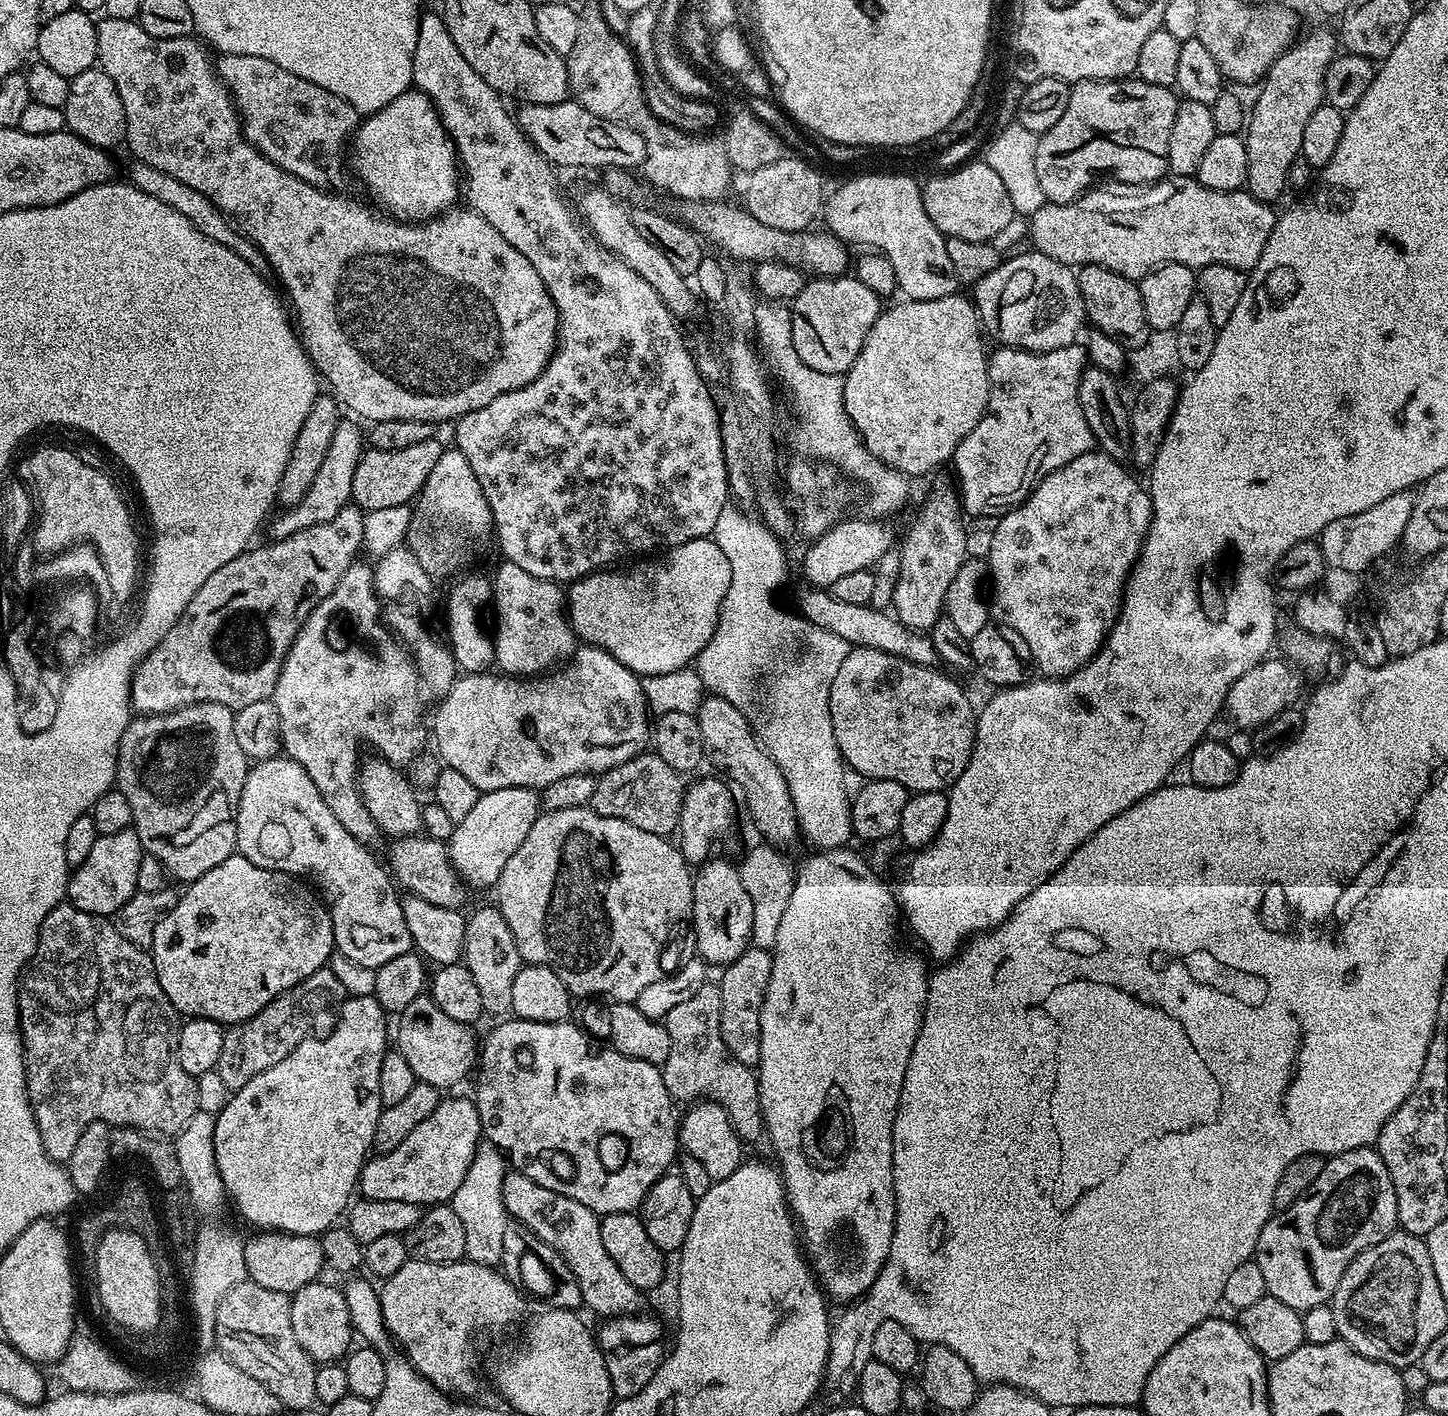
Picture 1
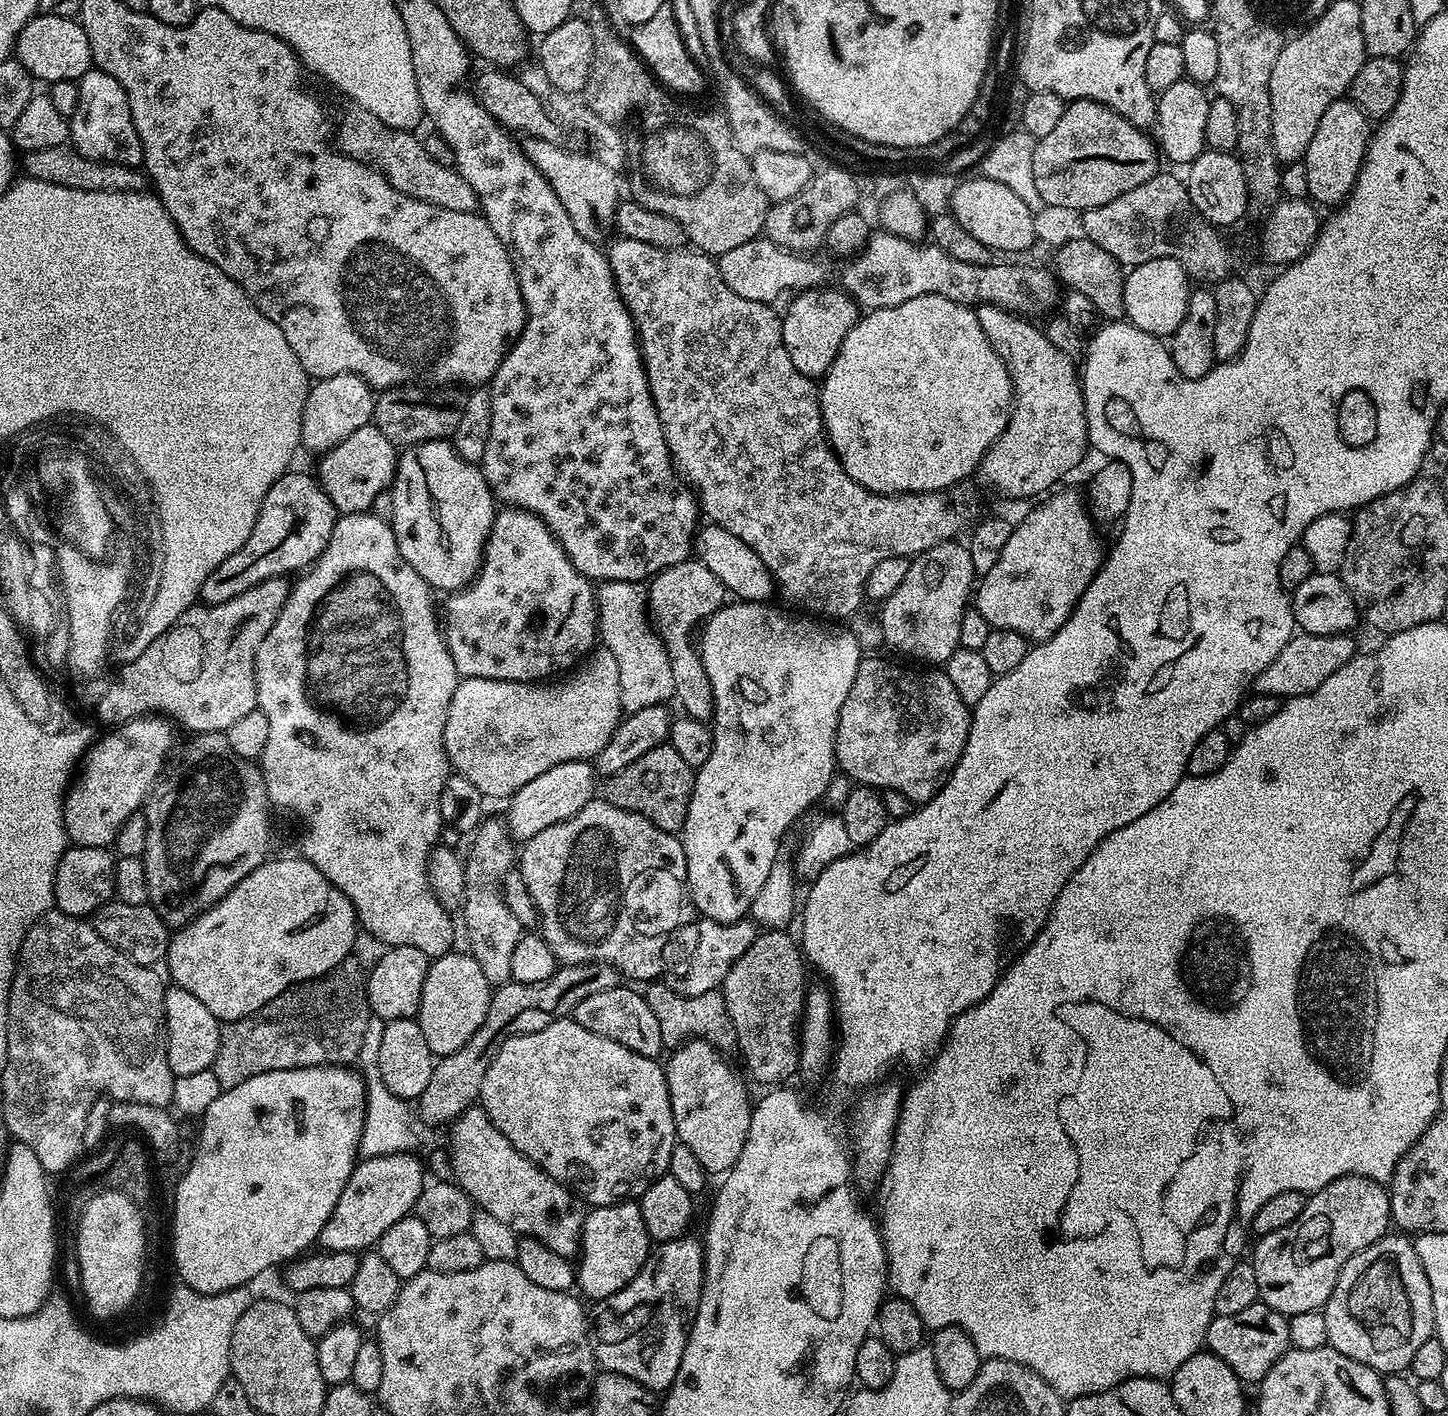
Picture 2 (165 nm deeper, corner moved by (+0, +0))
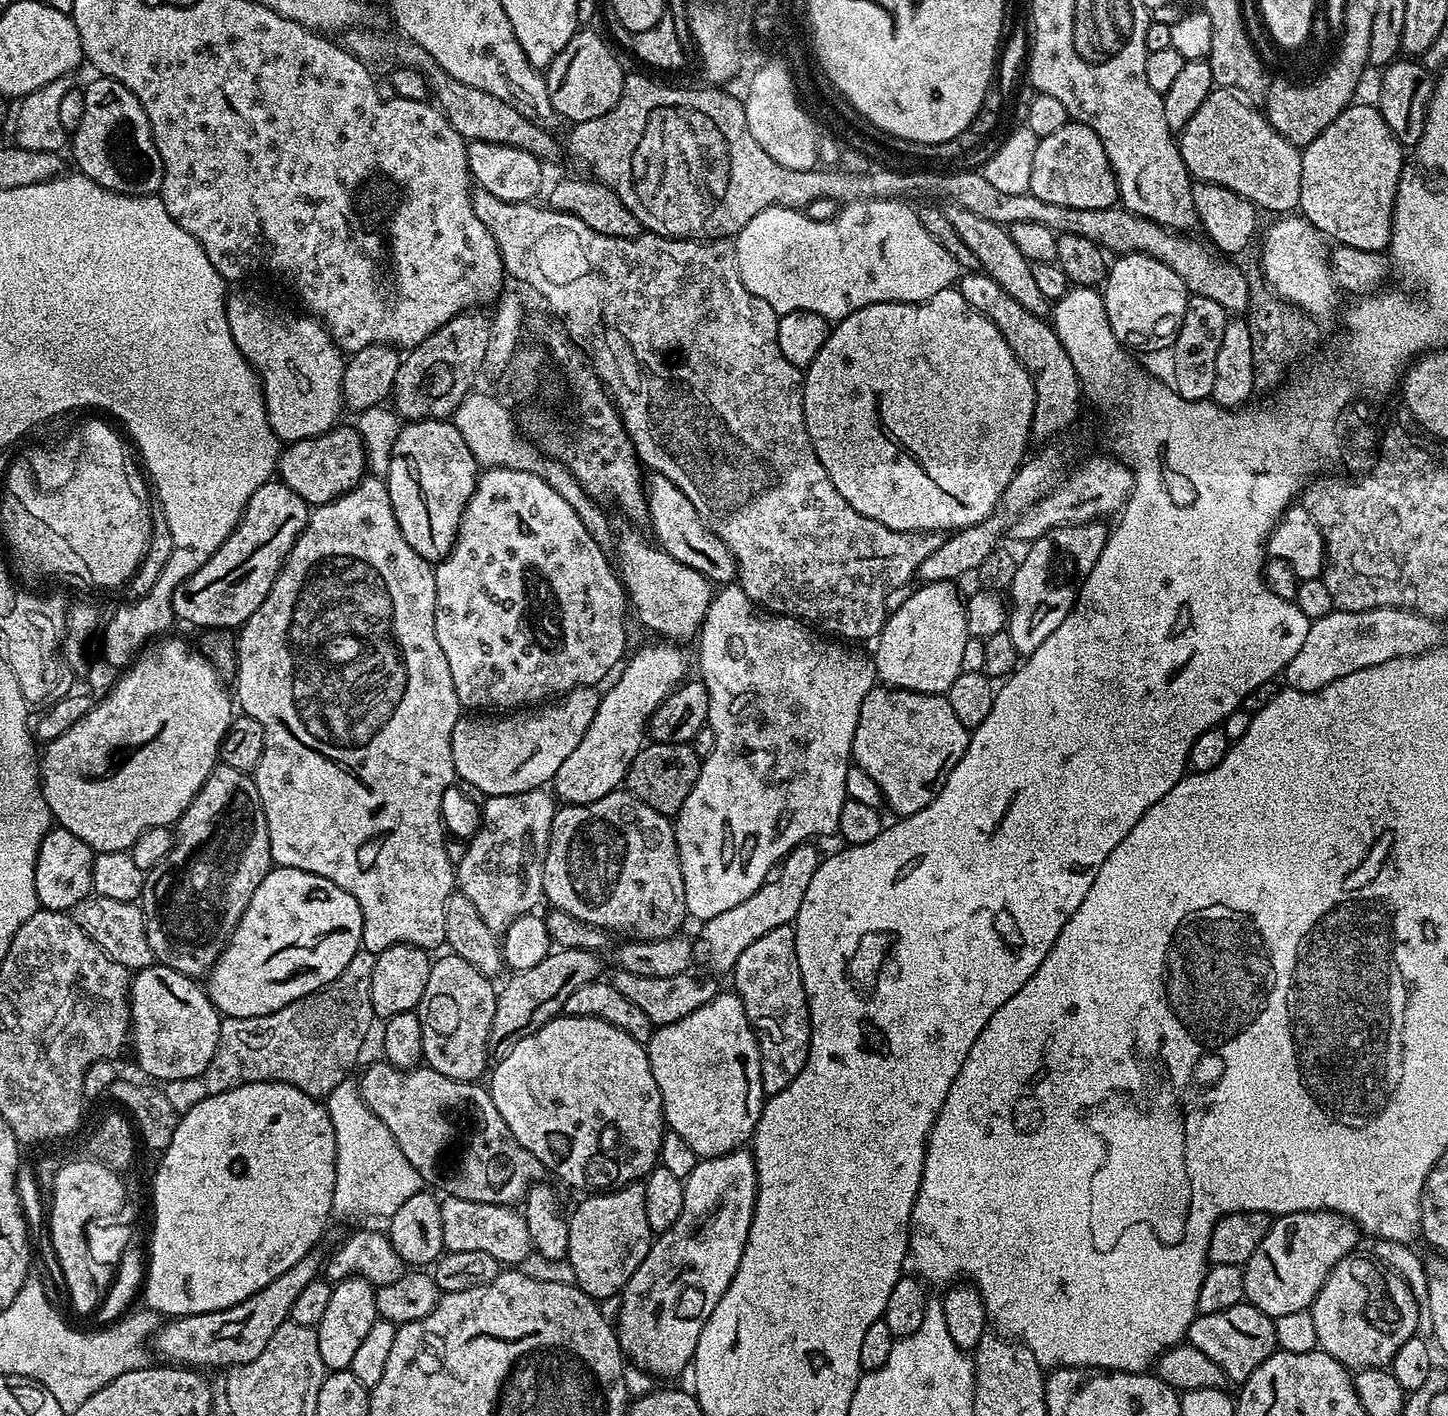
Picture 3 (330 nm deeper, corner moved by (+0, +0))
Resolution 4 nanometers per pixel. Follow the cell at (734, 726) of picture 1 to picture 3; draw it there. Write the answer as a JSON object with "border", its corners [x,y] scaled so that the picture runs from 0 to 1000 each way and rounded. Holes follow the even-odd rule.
{"border":[[[431,376],[425,379],[424,393],[428,395],[427,398],[427,407],[428,412],[431,413],[433,423],[435,424],[435,429],[439,431],[439,435],[448,444],[450,446],[454,446],[454,450],[458,451],[461,453],[472,453],[470,452],[475,452],[481,448],[483,441],[485,441],[489,429],[493,420],[492,413],[485,405],[482,405],[482,403],[477,403],[477,400],[474,400],[471,397],[468,397],[468,394],[463,394],[463,391],[460,391],[452,383],[444,381],[439,376]]]}

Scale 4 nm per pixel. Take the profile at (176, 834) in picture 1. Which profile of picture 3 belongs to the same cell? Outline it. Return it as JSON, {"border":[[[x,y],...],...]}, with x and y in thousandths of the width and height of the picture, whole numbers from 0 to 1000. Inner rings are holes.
{"border":[[[150,539],[130,571],[122,580],[117,603],[102,617],[99,622],[98,641],[102,649],[106,676],[129,689],[143,690],[149,677],[155,673],[161,657],[165,654],[173,634],[175,634],[175,629],[178,629],[181,620],[184,620],[188,612],[186,589],[176,550],[171,545],[162,544],[162,541]]]}

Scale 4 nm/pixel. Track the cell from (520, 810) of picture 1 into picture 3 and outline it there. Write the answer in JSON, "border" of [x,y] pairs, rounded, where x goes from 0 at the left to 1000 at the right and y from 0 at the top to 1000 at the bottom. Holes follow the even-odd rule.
{"border":[[[464,453],[453,454],[456,455],[448,455],[437,463],[436,461],[427,472],[428,478],[421,484],[420,489],[415,491],[407,516],[399,524],[396,532],[385,541],[385,547],[380,552],[385,566],[392,569],[413,566],[413,564],[419,564],[419,561],[426,559],[433,552],[435,538],[446,525],[448,506],[476,477],[475,466],[470,458],[472,457]]]}

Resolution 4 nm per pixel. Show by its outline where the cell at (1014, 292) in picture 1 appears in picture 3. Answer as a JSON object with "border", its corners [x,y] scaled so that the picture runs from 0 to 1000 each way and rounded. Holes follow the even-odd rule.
{"border":[[[622,140],[596,141],[584,144],[578,149],[577,154],[570,157],[562,157],[562,154],[559,154],[557,149],[555,148],[535,145],[526,148],[526,151],[521,151],[521,154],[518,154],[518,157],[515,157],[515,160],[512,160],[511,165],[507,167],[507,172],[508,173],[508,190],[512,196],[512,202],[515,202],[515,205],[518,205],[518,208],[521,208],[521,210],[526,210],[526,213],[529,213],[529,216],[532,216],[532,219],[535,219],[539,223],[546,220],[561,220],[570,227],[579,227],[602,215],[611,215],[612,213],[635,215],[638,212],[645,210],[645,208],[648,208],[648,205],[658,203],[664,194],[662,185],[659,185],[659,182],[656,182],[656,179],[653,179],[653,177],[651,177],[651,174],[648,174],[648,171],[645,171],[645,168],[642,168],[642,165],[640,165],[640,162],[637,161],[635,156],[635,149],[632,146],[630,148],[627,143]]]}

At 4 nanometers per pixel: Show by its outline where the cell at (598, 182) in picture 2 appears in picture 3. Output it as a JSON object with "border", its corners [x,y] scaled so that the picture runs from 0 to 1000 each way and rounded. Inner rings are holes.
{"border":[[[246,18],[238,22],[238,28],[236,28],[237,33],[240,34],[242,38],[244,38],[252,44],[257,44],[259,40],[268,40],[271,37],[271,41],[274,42],[273,44],[274,46],[294,52],[296,54],[296,64],[298,70],[305,81],[309,84],[311,89],[314,89],[314,92],[316,92],[316,95],[320,96],[321,100],[329,99],[330,100],[351,102],[352,104],[367,107],[372,112],[383,109],[384,102],[377,94],[379,93],[377,93],[374,88],[369,88],[368,85],[364,85],[360,81],[358,81],[358,78],[349,75],[349,72],[347,72],[347,69],[341,69],[341,66],[336,66],[336,64],[330,64],[330,61],[322,61],[311,52],[308,52],[308,49],[305,49],[305,47],[302,47],[302,44],[300,44],[300,41],[297,41],[297,38],[294,38],[294,35],[291,35],[291,32],[278,30],[279,31],[273,31],[271,34],[269,29],[265,28],[264,26],[259,25],[257,23],[251,23],[250,20],[251,19]]]}

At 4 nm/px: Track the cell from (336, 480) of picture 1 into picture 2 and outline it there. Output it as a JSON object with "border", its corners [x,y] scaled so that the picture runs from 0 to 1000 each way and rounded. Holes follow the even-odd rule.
{"border":[[[204,333],[197,333],[189,343],[186,343],[186,349],[184,349],[181,360],[178,360],[178,369],[175,369],[170,386],[159,391],[159,394],[140,411],[138,424],[140,426],[159,425],[159,422],[164,422],[164,419],[173,417],[173,414],[178,414],[178,411],[212,402],[224,391],[233,367],[232,358],[218,335]]]}

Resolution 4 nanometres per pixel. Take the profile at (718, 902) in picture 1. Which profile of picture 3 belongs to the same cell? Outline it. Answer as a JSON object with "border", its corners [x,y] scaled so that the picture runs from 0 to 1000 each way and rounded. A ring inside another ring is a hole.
{"border":[[[500,414],[492,420],[489,433],[486,437],[485,441],[483,441],[482,447],[482,453],[483,452],[483,475],[483,480],[488,484],[489,488],[489,510],[488,513],[493,516],[494,523],[493,524],[493,530],[490,530],[490,532],[485,535],[483,546],[482,547],[482,552],[479,552],[479,555],[477,558],[477,561],[474,564],[474,566],[471,566],[470,573],[465,577],[465,584],[467,585],[467,600],[470,604],[470,614],[471,614],[471,623],[472,624],[472,631],[474,631],[474,640],[475,641],[474,646],[478,647],[481,651],[485,651],[490,648],[496,648],[496,645],[501,645],[501,643],[504,643],[507,640],[510,640],[510,637],[515,637],[515,634],[518,634],[518,631],[521,631],[526,625],[531,621],[532,617],[530,615],[535,614],[537,609],[541,608],[541,605],[550,599],[552,596],[560,594],[561,590],[572,590],[578,587],[580,584],[580,576],[581,575],[581,569],[583,566],[586,564],[584,561],[584,547],[587,540],[589,539],[588,536],[588,522],[590,521],[590,516],[593,513],[593,504],[595,501],[595,493],[598,493],[598,490],[606,482],[606,478],[605,476],[605,470],[602,465],[599,466],[597,463],[593,463],[591,460],[588,460],[582,454],[578,453],[575,451],[570,451],[566,446],[561,445],[559,441],[556,441],[555,438],[550,438],[548,435],[540,435],[538,432],[532,432],[524,429],[520,424],[517,422],[510,414]]]}

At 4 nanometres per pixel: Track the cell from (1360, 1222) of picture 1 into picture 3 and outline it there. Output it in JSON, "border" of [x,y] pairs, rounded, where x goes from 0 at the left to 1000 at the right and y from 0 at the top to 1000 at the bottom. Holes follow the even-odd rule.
{"border":[[[892,856],[887,859],[879,861],[878,867],[872,874],[869,883],[858,893],[859,914],[861,920],[866,922],[877,930],[885,928],[896,928],[904,926],[919,897],[928,888],[934,886],[938,874],[938,868],[930,859],[925,859],[923,856]]]}

